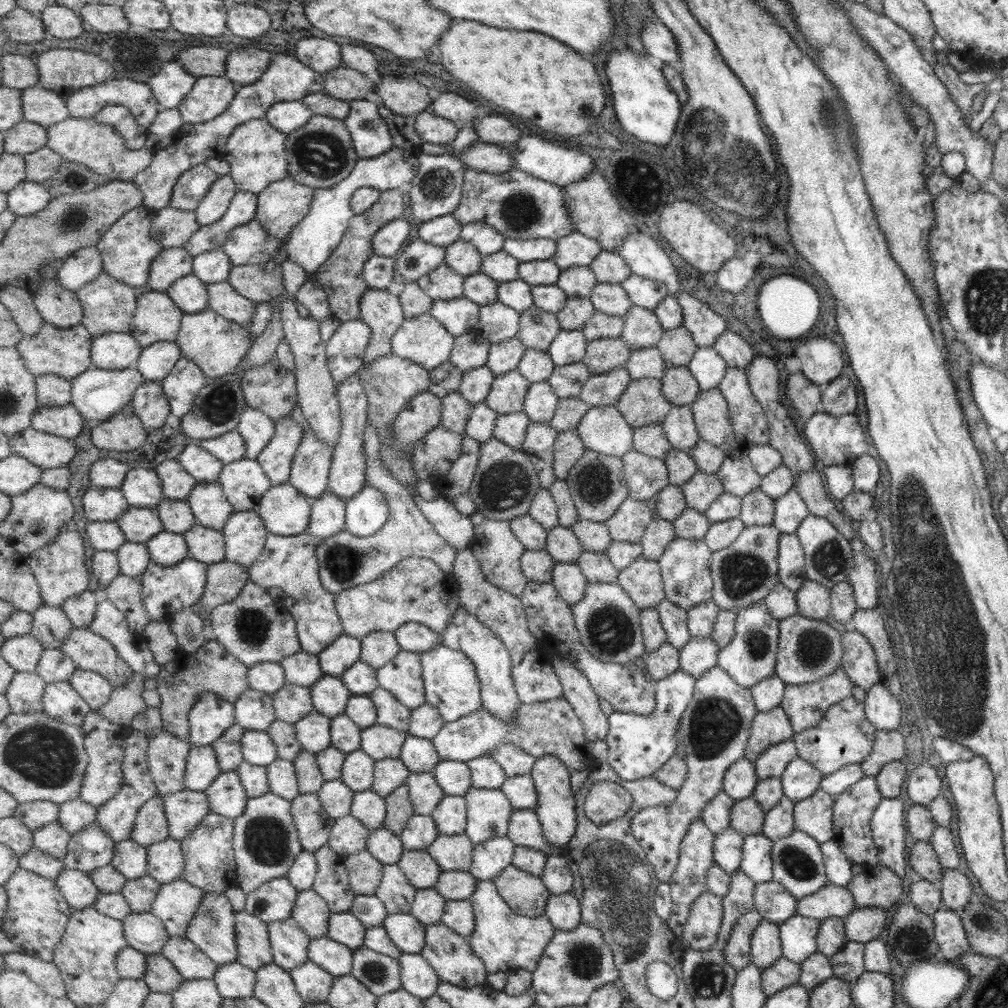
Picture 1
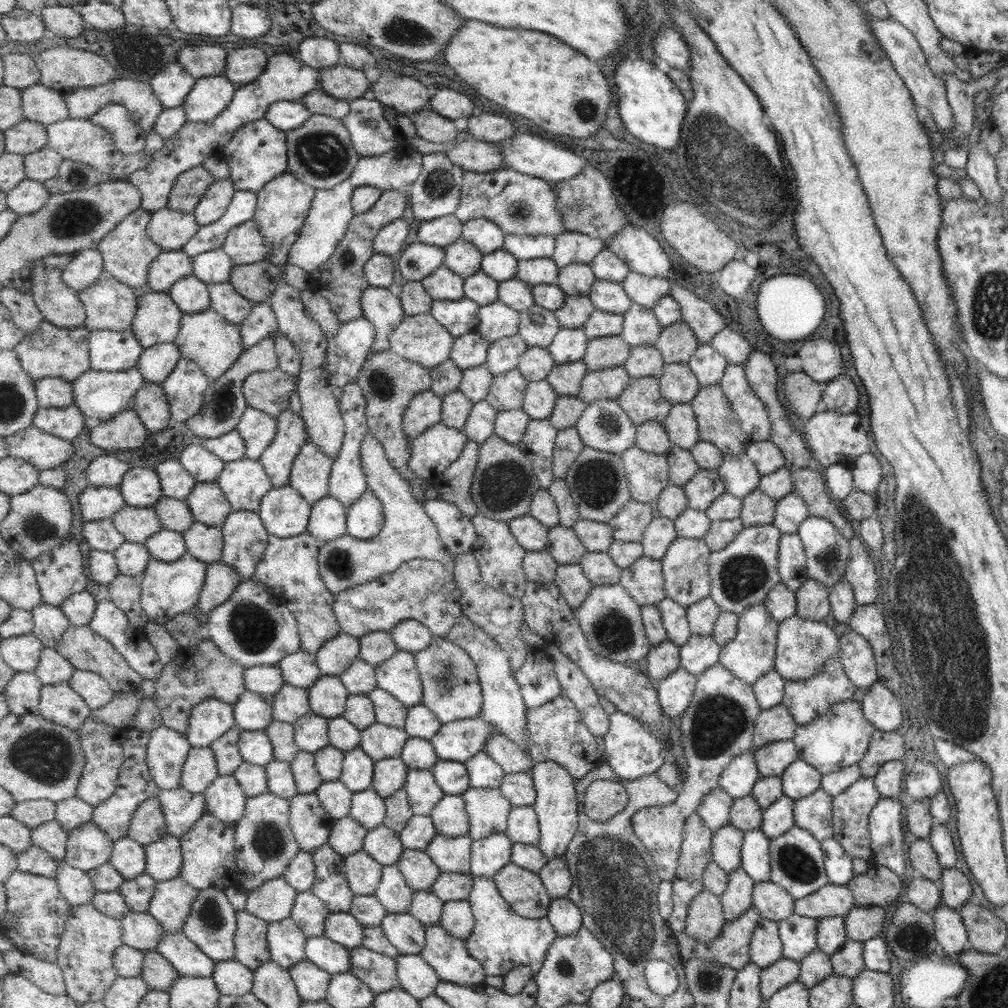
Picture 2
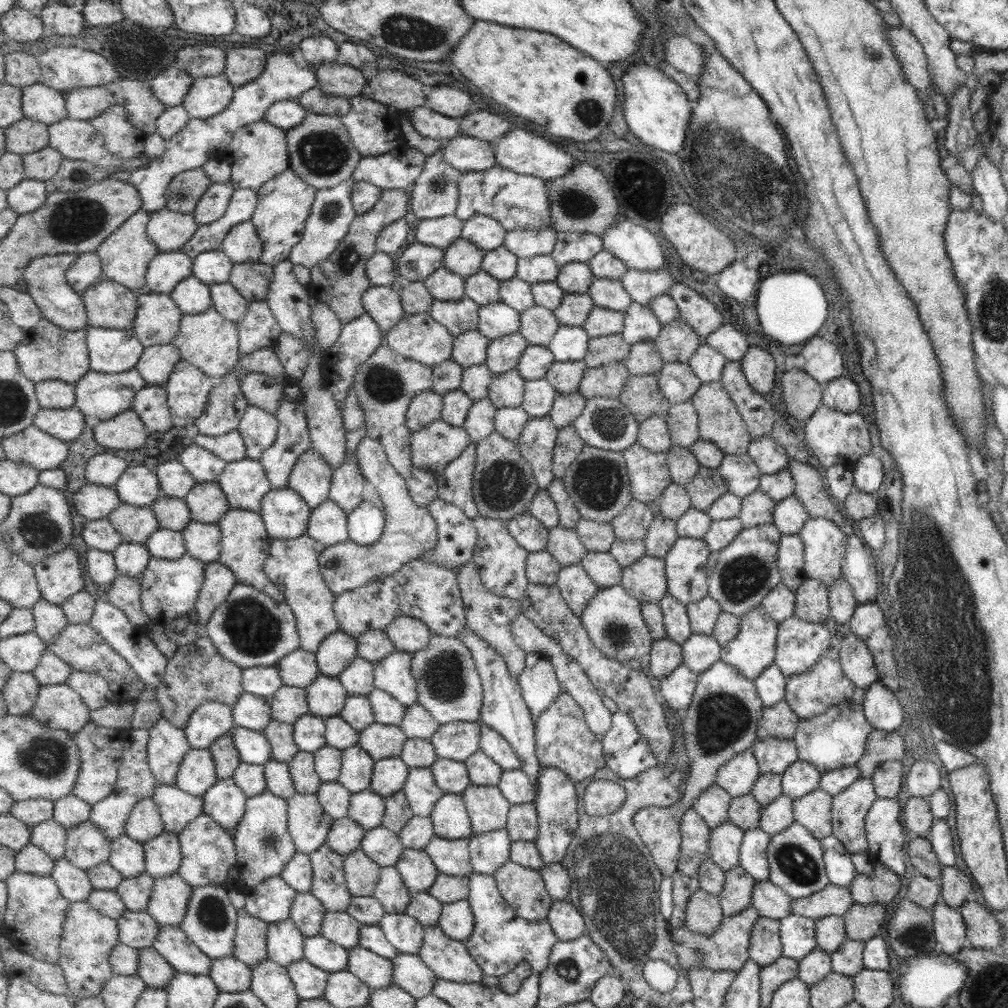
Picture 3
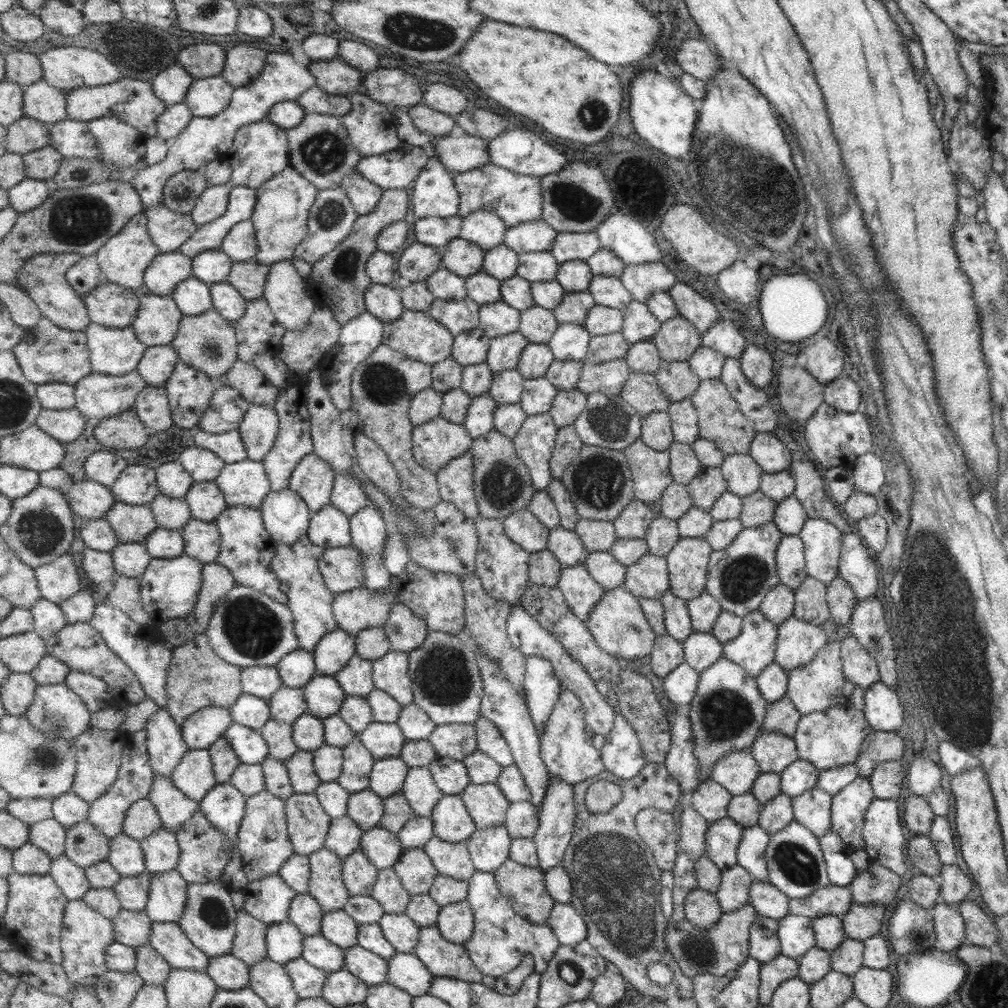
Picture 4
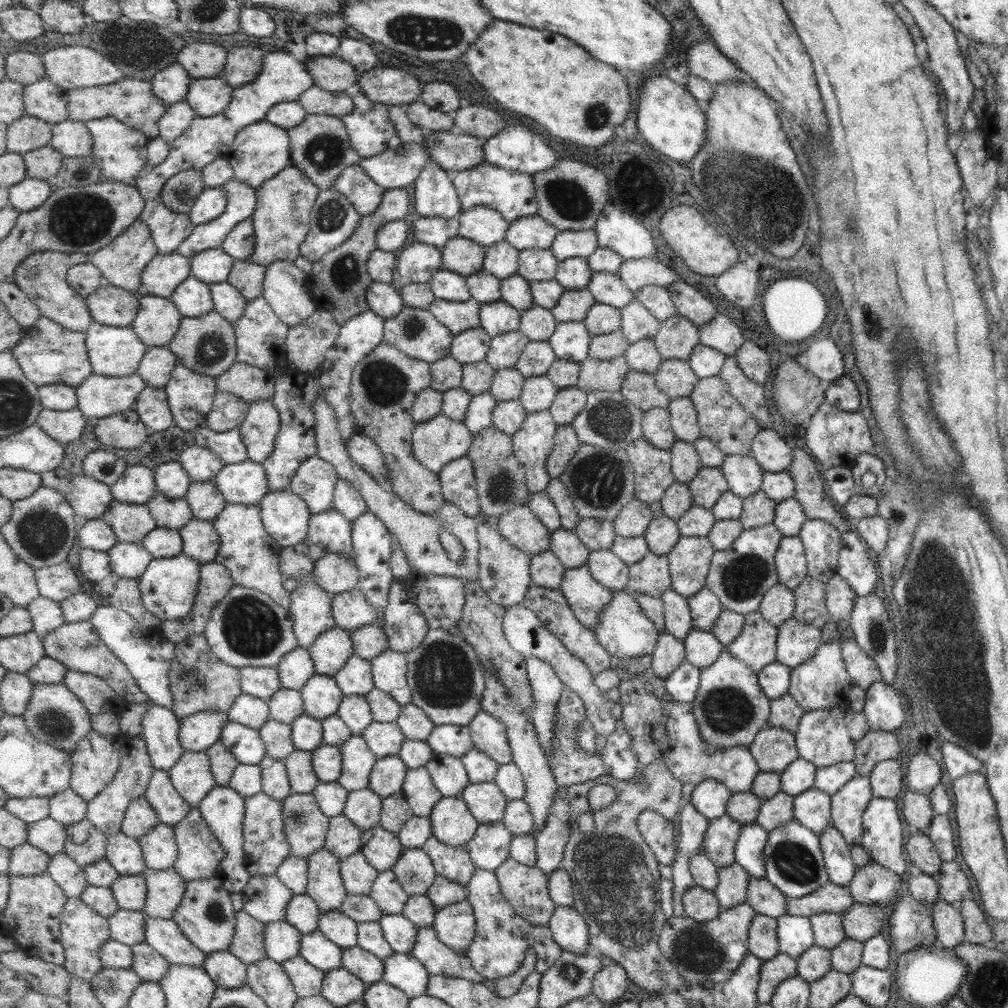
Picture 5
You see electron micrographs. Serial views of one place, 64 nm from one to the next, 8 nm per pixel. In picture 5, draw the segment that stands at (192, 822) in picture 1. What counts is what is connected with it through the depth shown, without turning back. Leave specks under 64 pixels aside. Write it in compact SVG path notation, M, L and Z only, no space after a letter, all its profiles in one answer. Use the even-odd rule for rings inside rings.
M154 769L150 788L144 797L154 806L160 822L169 823L171 826L183 821L193 808L175 788L169 771L166 770Z

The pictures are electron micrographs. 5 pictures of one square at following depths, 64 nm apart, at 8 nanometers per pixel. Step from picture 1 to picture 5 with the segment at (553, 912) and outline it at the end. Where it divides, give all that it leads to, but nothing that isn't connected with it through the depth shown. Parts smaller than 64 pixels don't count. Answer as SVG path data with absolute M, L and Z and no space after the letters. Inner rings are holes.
M558 906L547 926L563 951L583 957L593 950L590 926L575 908Z

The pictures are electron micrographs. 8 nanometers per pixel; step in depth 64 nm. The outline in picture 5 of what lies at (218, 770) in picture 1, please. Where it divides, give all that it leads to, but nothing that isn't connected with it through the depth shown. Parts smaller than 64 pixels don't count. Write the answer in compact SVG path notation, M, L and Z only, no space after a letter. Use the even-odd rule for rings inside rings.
M186 750L169 774L175 788L193 808L199 808L207 794L219 785L216 782L214 771L211 770L207 751Z

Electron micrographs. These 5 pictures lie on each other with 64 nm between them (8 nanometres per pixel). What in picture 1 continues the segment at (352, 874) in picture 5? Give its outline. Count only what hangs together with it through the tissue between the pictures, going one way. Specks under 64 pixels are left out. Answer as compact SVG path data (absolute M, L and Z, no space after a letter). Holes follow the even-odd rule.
M369 851L345 857L350 884L356 895L375 895L382 884L384 864Z

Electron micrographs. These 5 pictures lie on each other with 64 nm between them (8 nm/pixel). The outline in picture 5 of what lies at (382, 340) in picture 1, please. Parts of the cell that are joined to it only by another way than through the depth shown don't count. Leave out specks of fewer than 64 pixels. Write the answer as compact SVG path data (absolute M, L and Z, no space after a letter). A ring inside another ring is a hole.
M373 281L366 295L370 310L386 319L399 316L406 305L402 293L391 283Z

